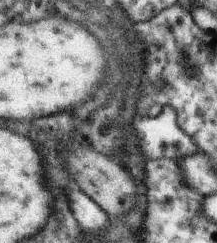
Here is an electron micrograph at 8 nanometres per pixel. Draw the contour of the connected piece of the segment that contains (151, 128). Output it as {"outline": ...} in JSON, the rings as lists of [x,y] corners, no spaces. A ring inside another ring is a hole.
{"outline":[[[165,107],[155,117],[137,113],[131,119],[130,126],[145,161],[159,158],[177,161],[183,156],[191,156],[193,152],[201,152],[188,134],[179,129],[173,111],[172,107]]]}

